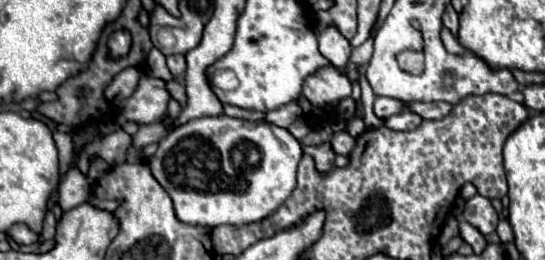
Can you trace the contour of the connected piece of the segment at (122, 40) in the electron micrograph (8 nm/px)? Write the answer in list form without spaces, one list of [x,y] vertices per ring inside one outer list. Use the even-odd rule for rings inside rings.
[[[113,32],[111,38],[109,38],[109,50],[111,50],[111,58],[121,58],[129,52],[129,46],[131,46],[131,36],[129,32]]]

